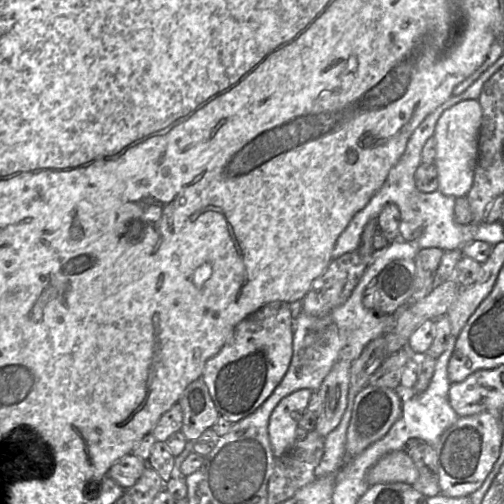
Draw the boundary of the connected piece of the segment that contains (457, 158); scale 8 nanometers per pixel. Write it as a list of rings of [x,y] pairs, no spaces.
[[[465,100],[453,105],[437,121],[435,165],[438,172],[438,190],[454,198],[467,196],[475,173],[478,155],[478,135],[482,123],[482,108],[478,100]]]

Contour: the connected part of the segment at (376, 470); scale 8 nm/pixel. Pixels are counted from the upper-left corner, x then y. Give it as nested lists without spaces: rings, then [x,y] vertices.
[[[402,449],[389,452],[372,466],[366,475],[369,486],[386,483],[414,484],[420,473],[410,455]]]

